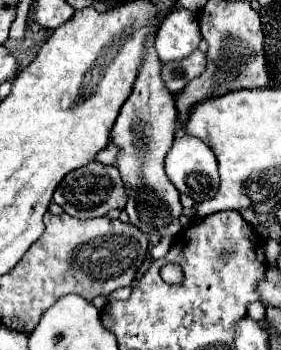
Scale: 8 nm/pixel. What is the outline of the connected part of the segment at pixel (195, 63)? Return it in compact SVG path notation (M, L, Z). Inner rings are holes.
M194 51L192 55L188 55L188 59L176 63L164 63L162 65L164 85L172 95L176 95L186 87L188 81L198 77L200 71L204 71L204 67L206 67L206 57L202 51Z

